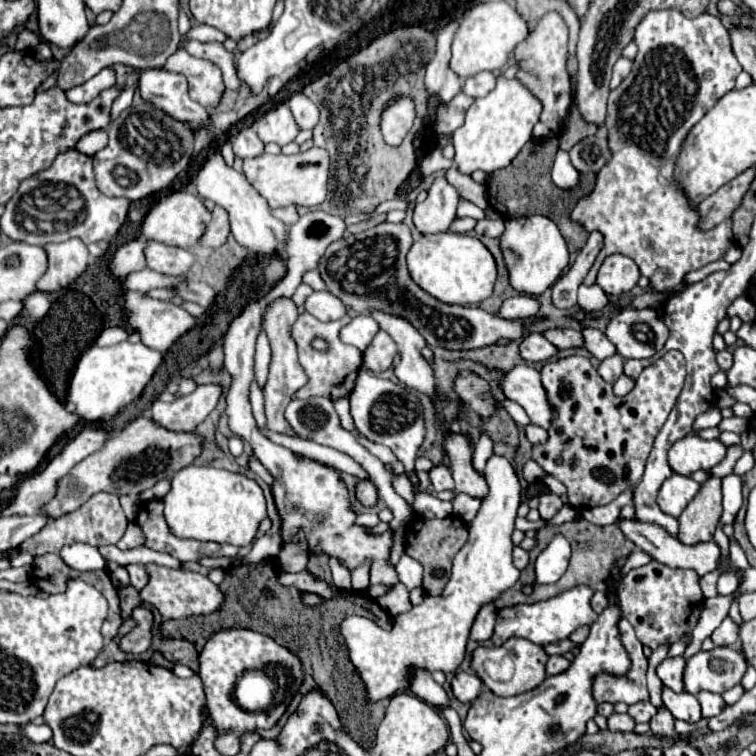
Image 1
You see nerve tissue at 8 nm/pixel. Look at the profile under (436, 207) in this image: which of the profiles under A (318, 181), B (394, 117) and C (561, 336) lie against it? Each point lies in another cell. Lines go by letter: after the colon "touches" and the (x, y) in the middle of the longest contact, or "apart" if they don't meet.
A: apart
B: apart
C: apart

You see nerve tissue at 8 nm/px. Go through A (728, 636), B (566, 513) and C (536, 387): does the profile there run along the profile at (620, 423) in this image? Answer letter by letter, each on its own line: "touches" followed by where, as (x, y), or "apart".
A: apart
B: touches (574, 507)
C: touches (548, 401)

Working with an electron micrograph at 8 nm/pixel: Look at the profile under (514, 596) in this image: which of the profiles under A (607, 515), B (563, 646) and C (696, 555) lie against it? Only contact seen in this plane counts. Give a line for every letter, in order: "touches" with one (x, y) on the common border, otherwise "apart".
A: touches (594, 523)
B: apart
C: touches (625, 536)

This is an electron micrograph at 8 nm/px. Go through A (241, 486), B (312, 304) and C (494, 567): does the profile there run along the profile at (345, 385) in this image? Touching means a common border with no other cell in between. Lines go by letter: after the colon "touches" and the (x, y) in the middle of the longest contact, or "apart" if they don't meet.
A: apart
B: touches (324, 321)
C: apart

